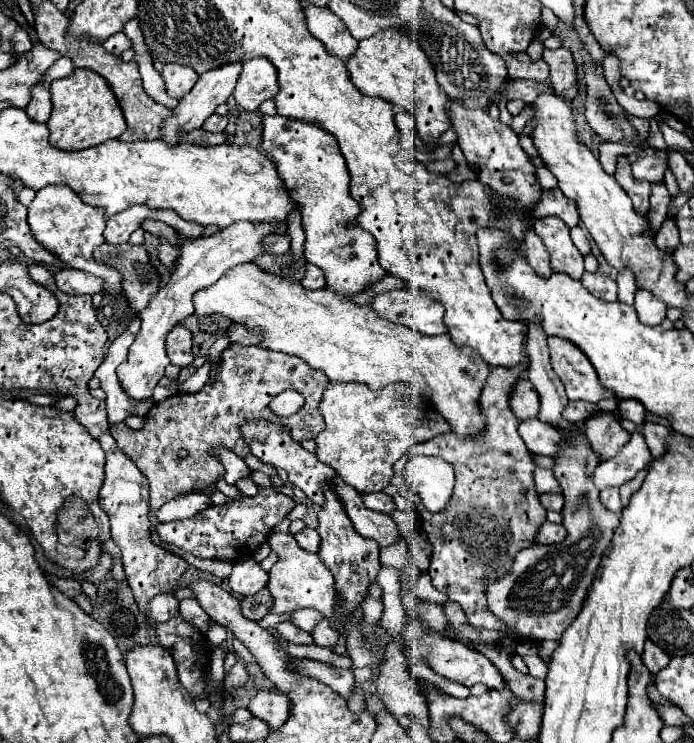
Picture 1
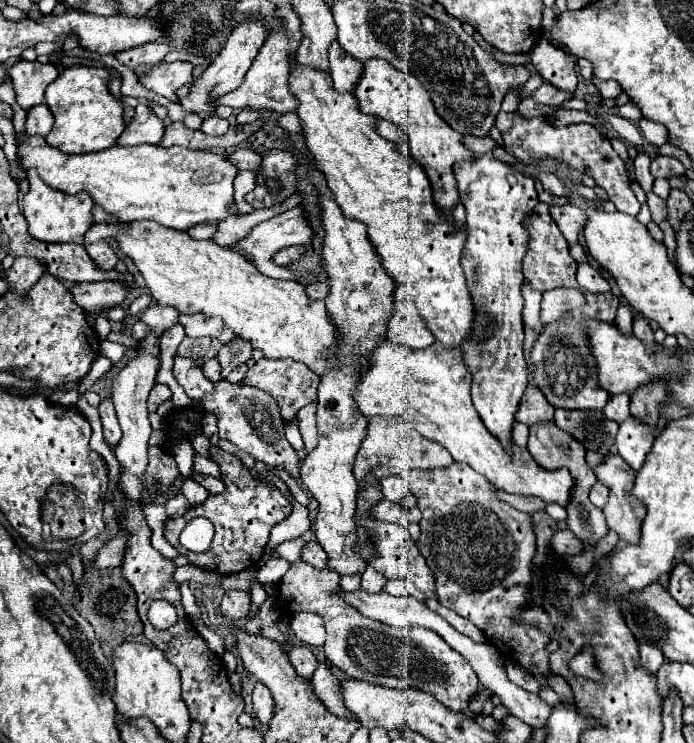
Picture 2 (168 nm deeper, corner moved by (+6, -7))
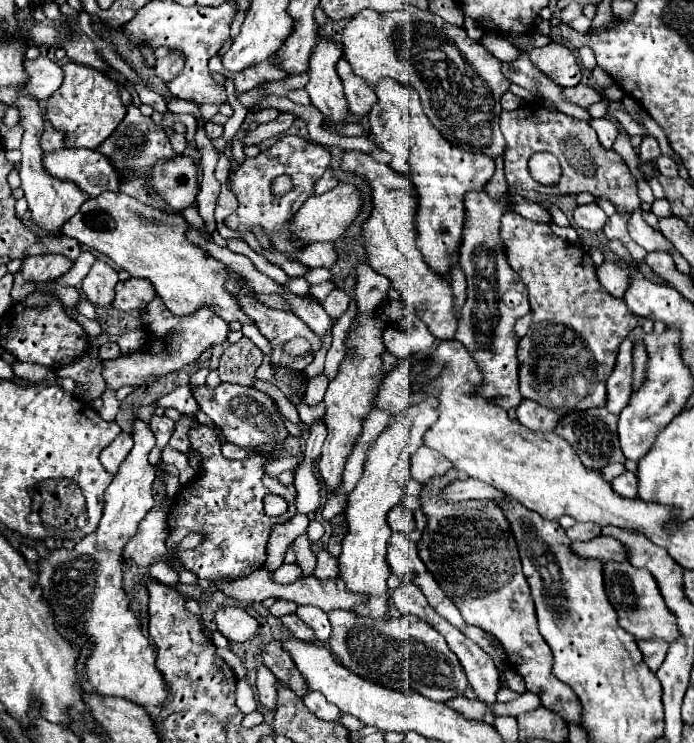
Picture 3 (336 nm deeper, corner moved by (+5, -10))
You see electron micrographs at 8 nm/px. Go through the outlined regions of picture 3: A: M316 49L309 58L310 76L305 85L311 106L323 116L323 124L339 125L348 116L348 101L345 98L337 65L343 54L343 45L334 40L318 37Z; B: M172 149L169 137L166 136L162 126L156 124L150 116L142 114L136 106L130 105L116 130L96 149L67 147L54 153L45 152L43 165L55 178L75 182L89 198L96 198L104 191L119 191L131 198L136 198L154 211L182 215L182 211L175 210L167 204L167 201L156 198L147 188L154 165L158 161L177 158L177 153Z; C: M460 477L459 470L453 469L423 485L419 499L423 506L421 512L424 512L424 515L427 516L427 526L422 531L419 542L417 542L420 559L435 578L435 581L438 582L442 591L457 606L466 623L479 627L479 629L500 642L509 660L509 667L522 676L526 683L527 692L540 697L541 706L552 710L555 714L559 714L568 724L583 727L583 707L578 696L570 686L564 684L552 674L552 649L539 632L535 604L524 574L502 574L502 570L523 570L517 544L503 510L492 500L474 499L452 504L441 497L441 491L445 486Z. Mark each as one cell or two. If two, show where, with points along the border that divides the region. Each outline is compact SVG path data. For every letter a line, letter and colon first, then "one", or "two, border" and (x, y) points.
A: one
B: two, border (95, 149), (109, 161), (120, 177), (119, 191)
C: one

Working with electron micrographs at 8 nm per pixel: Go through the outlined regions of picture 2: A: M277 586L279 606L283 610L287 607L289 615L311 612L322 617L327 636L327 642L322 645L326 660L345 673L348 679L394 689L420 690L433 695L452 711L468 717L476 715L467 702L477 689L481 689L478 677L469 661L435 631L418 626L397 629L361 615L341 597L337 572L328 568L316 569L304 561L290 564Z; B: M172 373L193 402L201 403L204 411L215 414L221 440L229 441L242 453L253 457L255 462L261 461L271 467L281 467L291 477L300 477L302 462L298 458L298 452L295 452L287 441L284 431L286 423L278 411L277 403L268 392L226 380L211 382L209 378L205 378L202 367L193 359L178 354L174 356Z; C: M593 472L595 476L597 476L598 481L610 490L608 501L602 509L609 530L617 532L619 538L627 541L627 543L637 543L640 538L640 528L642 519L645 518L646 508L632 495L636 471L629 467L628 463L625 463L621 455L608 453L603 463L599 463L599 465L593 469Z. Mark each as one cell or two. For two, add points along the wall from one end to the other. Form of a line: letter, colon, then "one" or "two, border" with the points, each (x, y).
A: one
B: one
C: one

